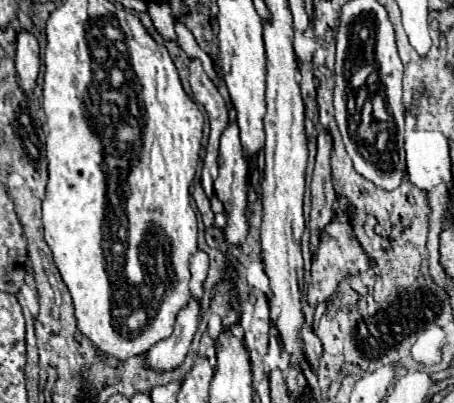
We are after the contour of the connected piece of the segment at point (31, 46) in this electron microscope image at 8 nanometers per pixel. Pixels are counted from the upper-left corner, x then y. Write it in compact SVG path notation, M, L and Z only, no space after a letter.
M22 30L16 38L16 70L20 78L20 86L24 92L32 92L36 86L40 68L40 56L38 56L38 40L34 34Z

